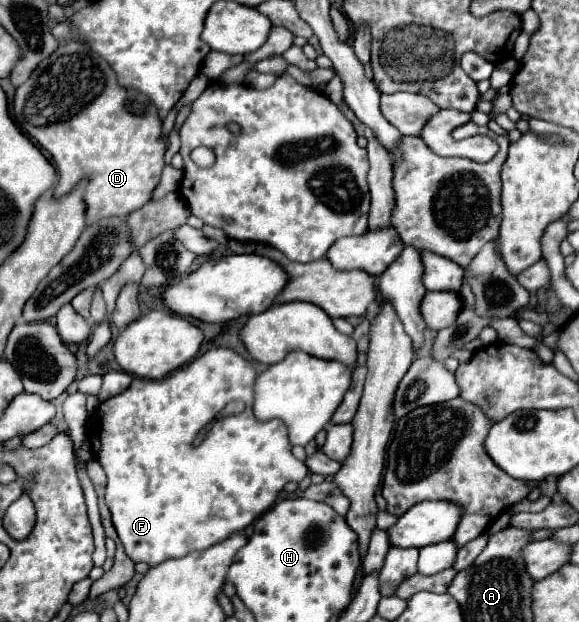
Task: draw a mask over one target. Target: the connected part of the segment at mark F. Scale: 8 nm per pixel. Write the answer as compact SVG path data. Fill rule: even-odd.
M212 348L212 350L208 350L208 352L200 354L200 356L196 356L196 360L192 360L192 362L186 364L184 368L178 368L176 372L172 372L170 376L166 376L164 380L134 378L128 390L124 390L122 394L114 396L114 398L110 398L110 400L106 400L106 402L102 402L102 404L96 408L96 412L92 414L88 438L92 440L90 444L92 444L92 450L94 450L94 454L96 454L96 460L100 462L100 466L104 468L106 476L108 476L106 504L108 504L108 508L110 508L112 522L114 522L114 528L116 528L116 532L118 532L122 544L124 544L124 550L126 550L126 554L128 554L134 562L146 562L146 564L150 564L150 566L156 566L156 564L160 564L160 562L164 562L164 560L180 558L180 556L186 556L186 554L190 554L190 552L194 552L194 550L206 550L206 548L214 546L214 544L226 540L228 536L246 530L246 526L250 526L262 512L266 512L266 510L274 504L278 492L280 492L288 482L292 482L292 480L294 480L294 482L302 482L302 480L306 478L308 468L306 468L304 462L300 462L298 458L294 458L292 446L290 446L290 442L288 442L288 430L286 430L284 422L282 422L282 420L258 422L256 416L254 416L254 412L252 412L252 404L254 404L254 380L256 380L256 376L258 376L258 374L256 374L252 362L244 360L244 358L242 358L240 354L236 354L234 350L230 350L230 348ZM232 400L244 400L244 404L246 404L244 412L240 412L240 414L236 414L236 416L226 416L226 418L214 420L214 418L218 416L218 412L220 412L228 402L232 402ZM212 420L214 420L214 424L212 424L212 428L206 432L204 442L202 442L198 448L194 448L192 442L194 442L198 430L202 430L202 428L204 428L208 422L212 422Z

